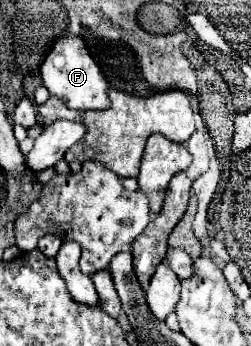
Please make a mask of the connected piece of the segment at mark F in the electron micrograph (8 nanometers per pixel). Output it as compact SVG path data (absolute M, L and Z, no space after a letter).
M68 33L54 43L52 51L40 65L40 75L42 75L42 81L44 81L46 89L50 91L50 95L64 101L64 105L68 109L90 111L90 109L108 109L110 107L108 83L106 83L100 67L90 57L84 41L78 35Z

